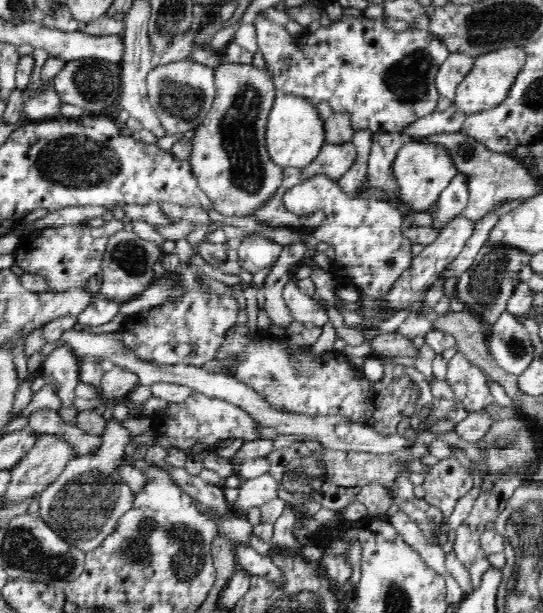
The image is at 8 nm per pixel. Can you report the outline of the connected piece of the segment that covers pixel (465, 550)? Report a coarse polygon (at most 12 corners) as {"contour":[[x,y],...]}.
{"contour":[[496,477],[455,530],[453,552],[474,589],[490,568],[480,543],[489,522],[503,514],[524,481]]}

